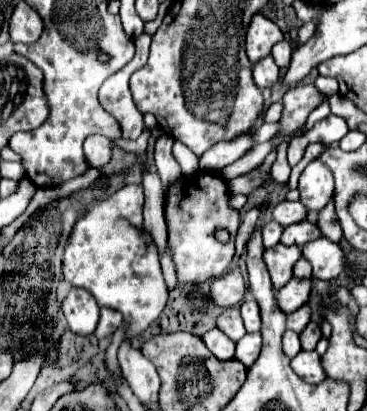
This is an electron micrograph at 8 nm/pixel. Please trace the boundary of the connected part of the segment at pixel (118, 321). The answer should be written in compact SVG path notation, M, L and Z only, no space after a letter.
M102 308L100 310L100 322L96 326L96 338L106 338L110 334L114 334L116 328L122 326L122 314L118 314L118 310L110 310L110 308Z

